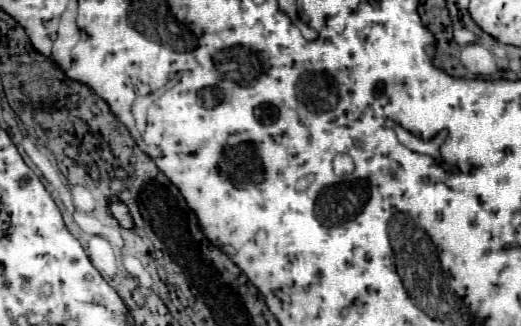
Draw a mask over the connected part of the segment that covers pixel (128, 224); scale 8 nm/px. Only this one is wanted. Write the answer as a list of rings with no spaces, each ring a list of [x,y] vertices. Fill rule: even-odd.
[[[117,196],[107,198],[107,210],[119,222],[121,228],[127,228],[127,230],[135,228],[135,222],[133,222],[133,216],[131,216],[127,204],[117,204]]]

